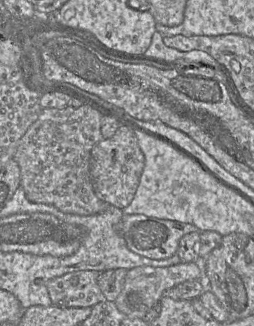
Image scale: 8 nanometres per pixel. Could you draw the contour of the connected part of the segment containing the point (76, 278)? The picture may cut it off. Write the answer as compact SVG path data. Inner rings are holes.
M95 270L66 273L47 281L52 305L64 308L93 307L106 301L99 287L101 272Z

